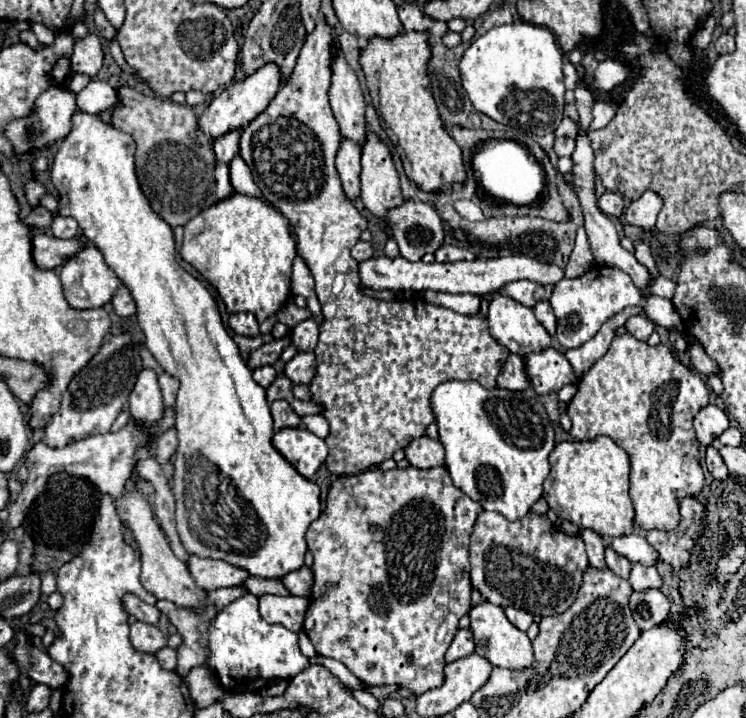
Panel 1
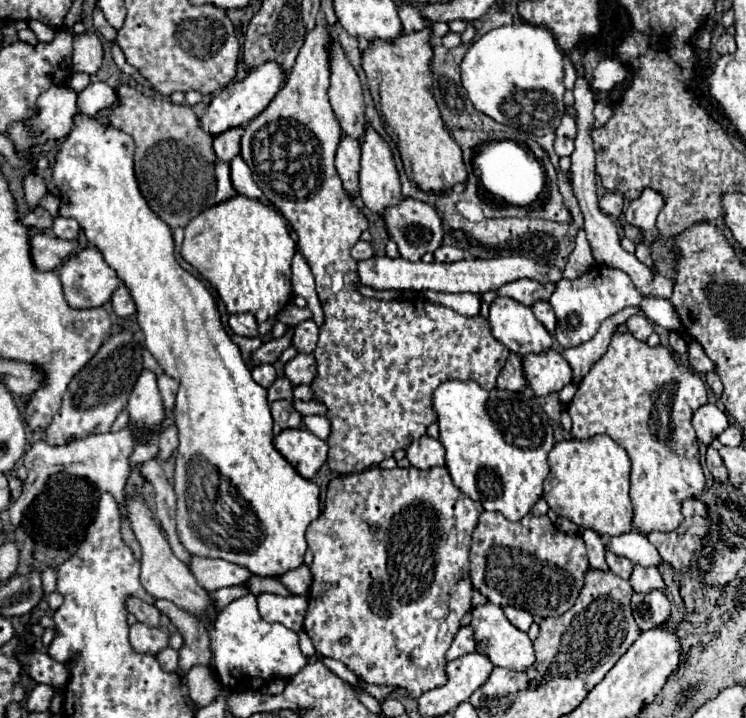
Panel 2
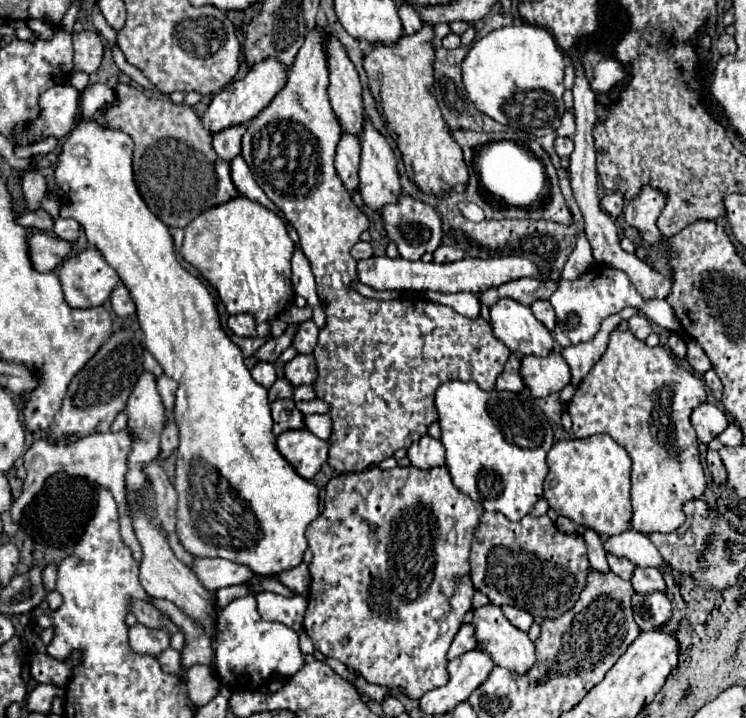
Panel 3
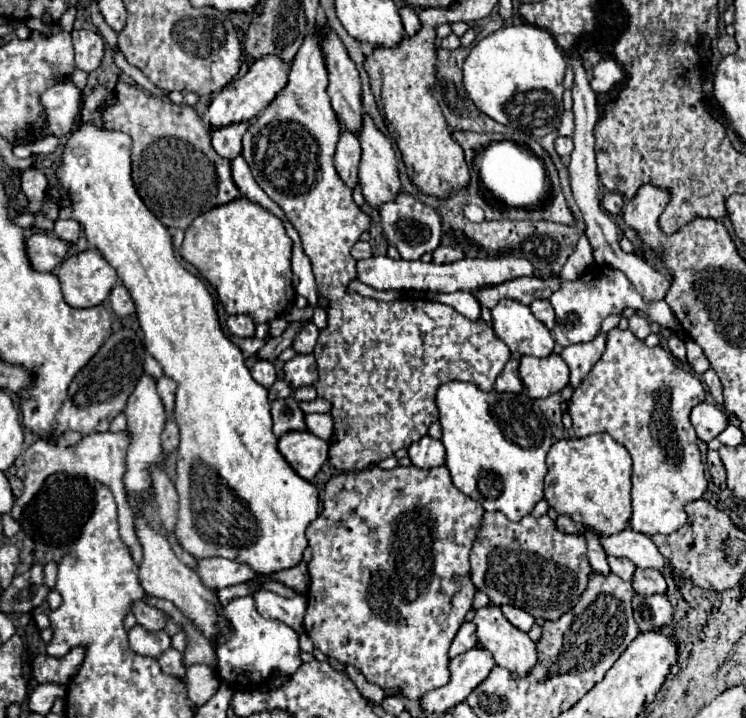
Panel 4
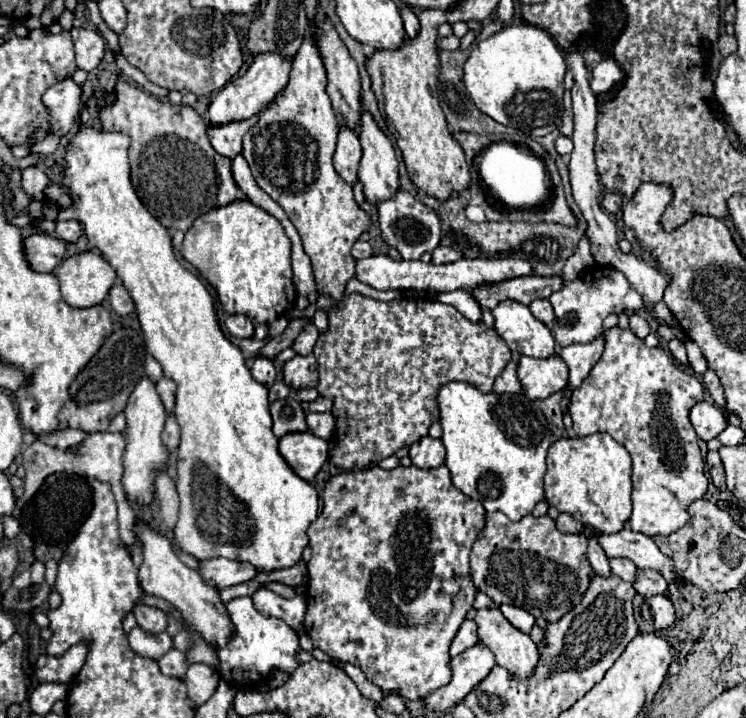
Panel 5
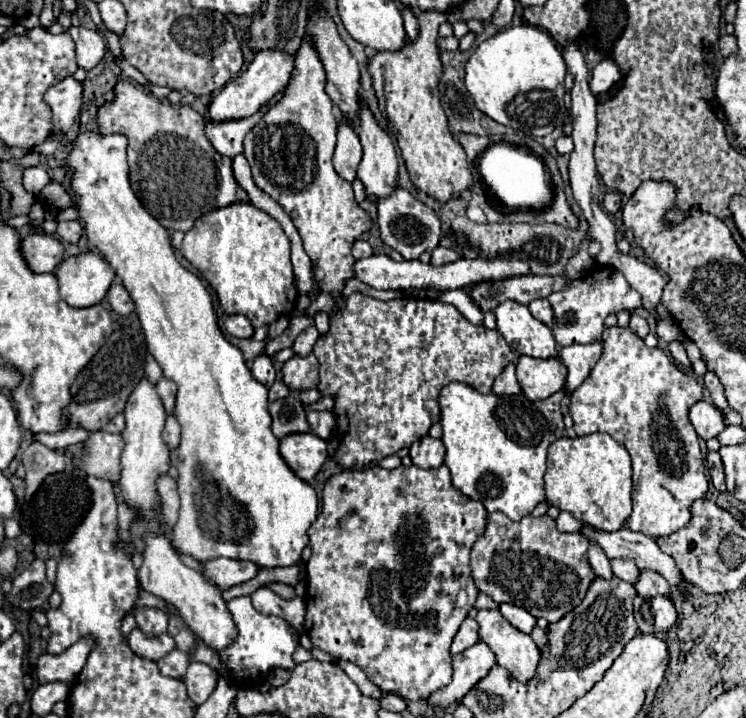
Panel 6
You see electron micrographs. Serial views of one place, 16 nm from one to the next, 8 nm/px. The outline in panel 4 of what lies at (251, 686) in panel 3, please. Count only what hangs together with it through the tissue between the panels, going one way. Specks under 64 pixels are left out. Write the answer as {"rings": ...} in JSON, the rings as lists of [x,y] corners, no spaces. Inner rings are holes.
{"rings":[[[252,596],[232,600],[224,608],[222,618],[226,622],[224,642],[212,642],[212,648],[216,650],[216,670],[232,690],[258,690],[274,674],[292,676],[296,668],[304,664],[298,648],[298,634],[284,622],[264,620]]]}

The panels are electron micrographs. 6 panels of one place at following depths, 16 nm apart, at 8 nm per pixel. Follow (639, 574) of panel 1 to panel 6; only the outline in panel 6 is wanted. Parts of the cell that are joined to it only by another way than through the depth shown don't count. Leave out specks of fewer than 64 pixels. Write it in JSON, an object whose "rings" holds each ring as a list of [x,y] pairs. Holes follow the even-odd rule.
{"rings":[[[640,570],[640,576],[634,584],[636,592],[644,598],[650,598],[650,596],[662,596],[662,594],[670,594],[670,586],[668,582],[658,574],[658,572],[652,572],[652,570]]]}

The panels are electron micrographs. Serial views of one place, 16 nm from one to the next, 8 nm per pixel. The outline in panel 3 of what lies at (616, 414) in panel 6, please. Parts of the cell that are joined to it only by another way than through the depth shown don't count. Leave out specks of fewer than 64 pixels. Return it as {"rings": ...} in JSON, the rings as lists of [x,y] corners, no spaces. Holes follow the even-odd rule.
{"rings":[[[612,332],[608,350],[592,366],[592,370],[578,384],[574,398],[568,404],[568,414],[572,418],[574,438],[590,438],[594,434],[608,434],[618,442],[632,458],[632,528],[644,534],[652,532],[674,532],[682,522],[684,500],[700,498],[706,488],[704,470],[700,464],[698,438],[692,428],[690,416],[694,408],[706,402],[706,386],[702,378],[686,368],[682,368],[666,346],[646,346],[646,342],[636,340],[632,332]]]}

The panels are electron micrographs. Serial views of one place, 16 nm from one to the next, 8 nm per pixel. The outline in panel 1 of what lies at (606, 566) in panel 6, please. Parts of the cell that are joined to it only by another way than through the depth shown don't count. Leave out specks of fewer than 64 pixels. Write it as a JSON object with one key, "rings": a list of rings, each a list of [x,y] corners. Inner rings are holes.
{"rings":[[[582,530],[580,538],[586,544],[590,566],[594,566],[594,568],[606,568],[606,562],[604,562],[604,540],[596,532],[592,532],[592,530]]]}

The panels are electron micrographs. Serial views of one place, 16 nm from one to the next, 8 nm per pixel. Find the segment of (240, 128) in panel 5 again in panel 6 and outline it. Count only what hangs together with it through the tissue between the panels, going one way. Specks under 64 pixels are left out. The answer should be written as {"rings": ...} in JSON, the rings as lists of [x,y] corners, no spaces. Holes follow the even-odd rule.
{"rings":[[[278,92],[260,112],[256,112],[250,118],[242,118],[242,120],[230,120],[230,122],[208,122],[206,124],[206,136],[210,138],[212,146],[216,148],[218,154],[234,158],[242,152],[242,138],[248,134],[250,128],[256,126],[256,122],[260,120],[262,112],[268,110],[272,104],[278,102],[278,98],[282,96],[282,92]]]}

